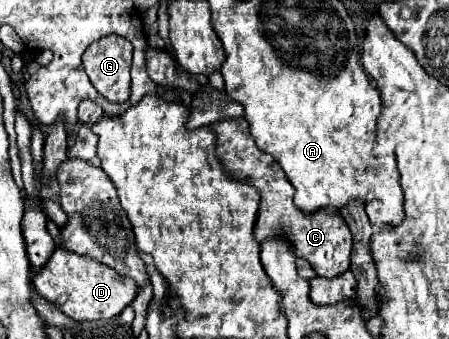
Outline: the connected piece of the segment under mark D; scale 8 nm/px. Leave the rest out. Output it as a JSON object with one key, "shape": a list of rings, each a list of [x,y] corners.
{"shape":[[[56,248],[46,266],[36,274],[34,286],[40,296],[44,296],[48,302],[54,302],[66,316],[76,322],[114,318],[138,296],[138,284],[134,284],[132,278],[120,276],[110,266],[94,262],[86,256],[78,256],[74,252],[66,252],[62,248]]]}

